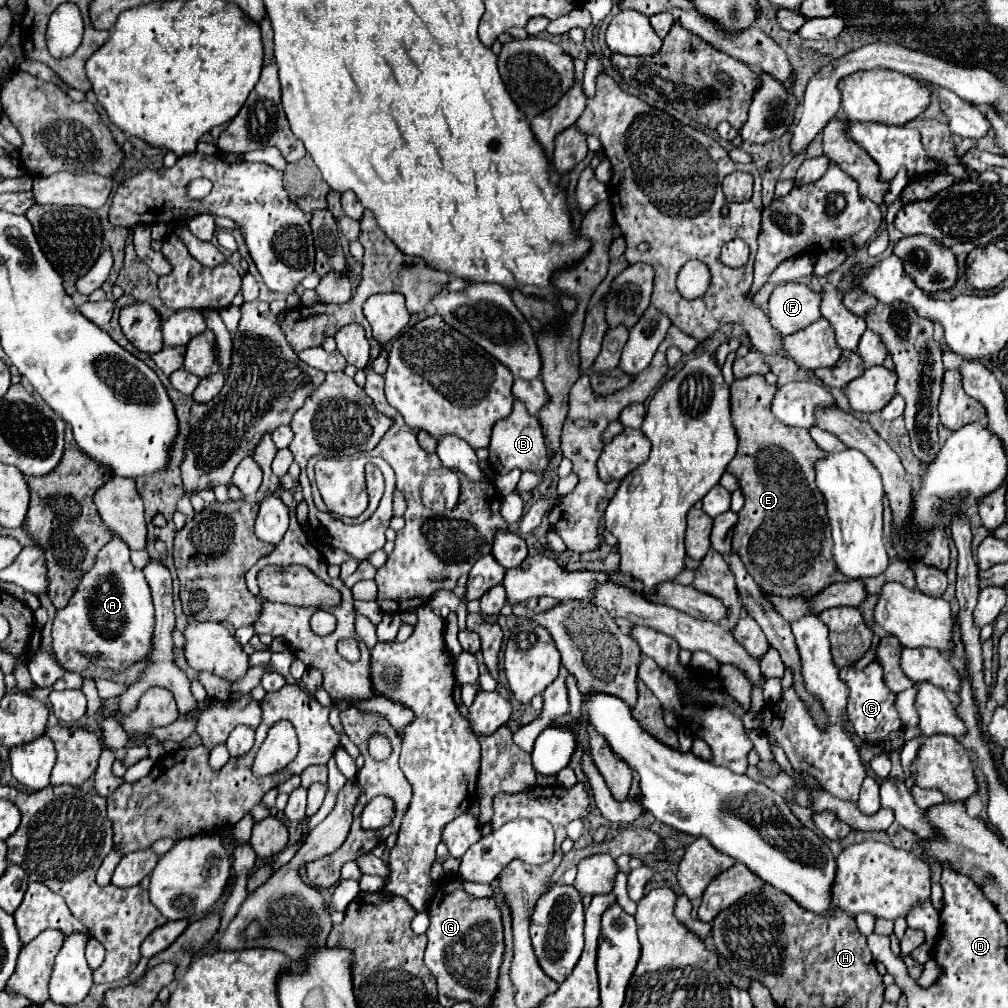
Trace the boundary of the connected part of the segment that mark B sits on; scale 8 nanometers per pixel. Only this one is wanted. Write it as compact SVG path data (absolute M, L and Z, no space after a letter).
M520 400L514 402L512 412L498 420L492 428L492 442L489 447L489 463L498 474L506 474L512 468L520 470L532 470L532 472L542 472L550 458L546 454L546 438L542 432L542 424L536 416L530 416Z

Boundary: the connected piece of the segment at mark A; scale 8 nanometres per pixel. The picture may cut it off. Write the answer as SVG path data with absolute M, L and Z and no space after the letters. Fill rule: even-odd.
M114 536L98 552L94 568L84 574L68 606L56 614L52 626L54 652L64 668L82 676L98 676L104 668L122 672L130 664L144 660L150 652L152 626L154 608L150 588L142 570L136 570L130 562L130 548L126 548L126 542L120 536ZM80 654L98 656L88 658Z

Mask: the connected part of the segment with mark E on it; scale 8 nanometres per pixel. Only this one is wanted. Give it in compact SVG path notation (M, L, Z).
M750 376L744 380L734 380L732 394L732 424L738 436L738 452L728 464L728 472L738 478L740 490L746 498L744 508L738 512L740 520L734 526L732 548L744 562L748 574L764 592L776 596L806 596L810 598L830 582L844 582L846 576L836 572L832 558L832 534L830 522L826 516L824 496L814 484L814 462L824 456L824 450L816 446L806 428L794 428L778 422L770 412L770 400L776 392L776 386L766 384L764 376Z

